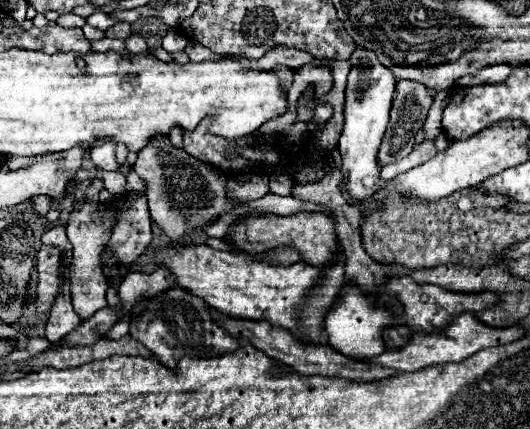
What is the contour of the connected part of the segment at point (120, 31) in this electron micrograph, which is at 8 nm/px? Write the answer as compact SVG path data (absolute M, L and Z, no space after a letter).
M116 23L114 27L110 27L106 33L106 37L114 37L114 39L126 39L130 35L130 25L128 23Z

